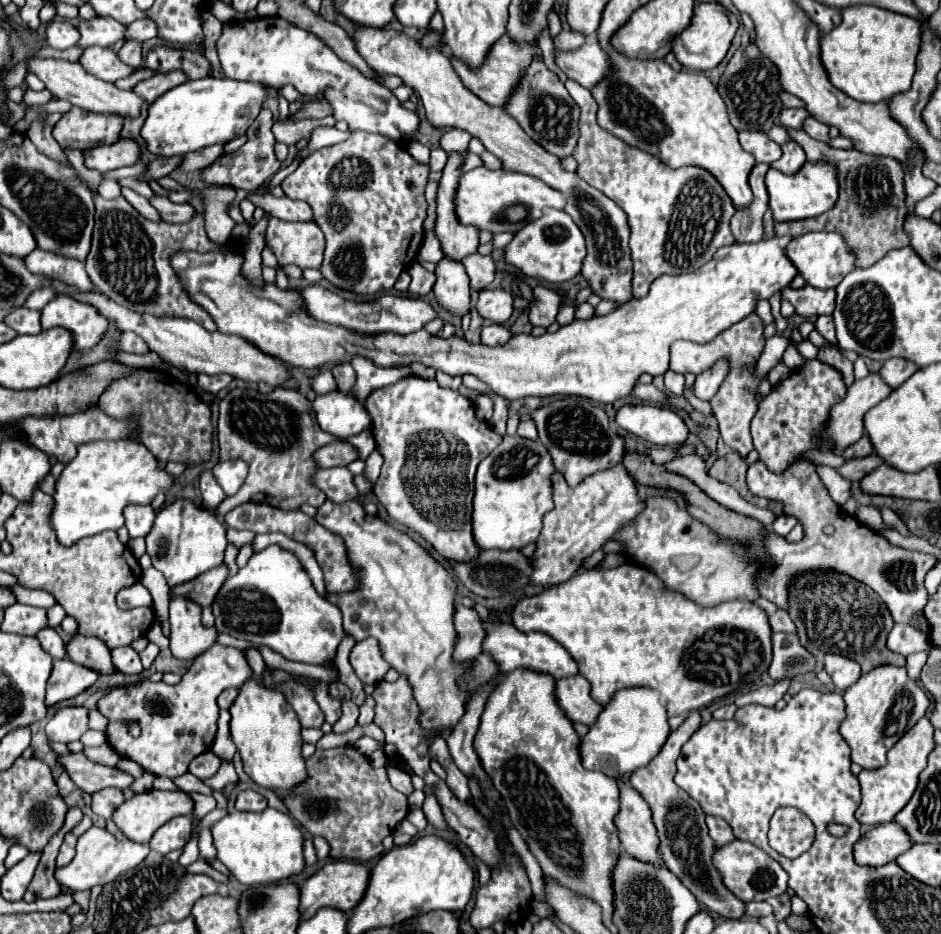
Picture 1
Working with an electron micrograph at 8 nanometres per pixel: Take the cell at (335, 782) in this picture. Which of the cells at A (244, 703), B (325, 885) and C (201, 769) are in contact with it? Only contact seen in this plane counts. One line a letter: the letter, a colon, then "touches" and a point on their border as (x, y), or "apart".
A: touches (296, 785)
B: touches (350, 859)
C: apart

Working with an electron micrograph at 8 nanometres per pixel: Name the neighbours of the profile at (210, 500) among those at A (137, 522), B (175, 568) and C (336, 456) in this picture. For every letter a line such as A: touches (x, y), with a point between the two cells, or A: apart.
A: apart
B: touches (207, 507)
C: apart

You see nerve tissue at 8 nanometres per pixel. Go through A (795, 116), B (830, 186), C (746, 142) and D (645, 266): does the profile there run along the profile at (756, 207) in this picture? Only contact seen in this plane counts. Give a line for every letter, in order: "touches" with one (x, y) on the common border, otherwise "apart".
A: apart
B: touches (767, 188)
C: touches (764, 162)
D: touches (730, 228)

